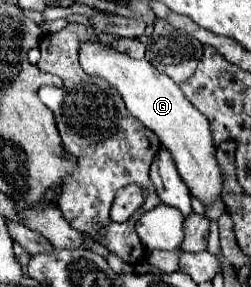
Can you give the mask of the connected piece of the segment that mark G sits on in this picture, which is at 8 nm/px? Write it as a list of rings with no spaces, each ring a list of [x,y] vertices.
[[[83,43],[79,51],[79,61],[85,73],[107,79],[121,93],[129,113],[159,137],[159,141],[173,155],[179,177],[185,179],[187,189],[193,197],[197,197],[203,205],[211,205],[221,197],[225,175],[215,159],[217,147],[211,139],[209,121],[185,99],[179,85],[157,71],[147,59],[133,59],[125,53],[97,43]]]

